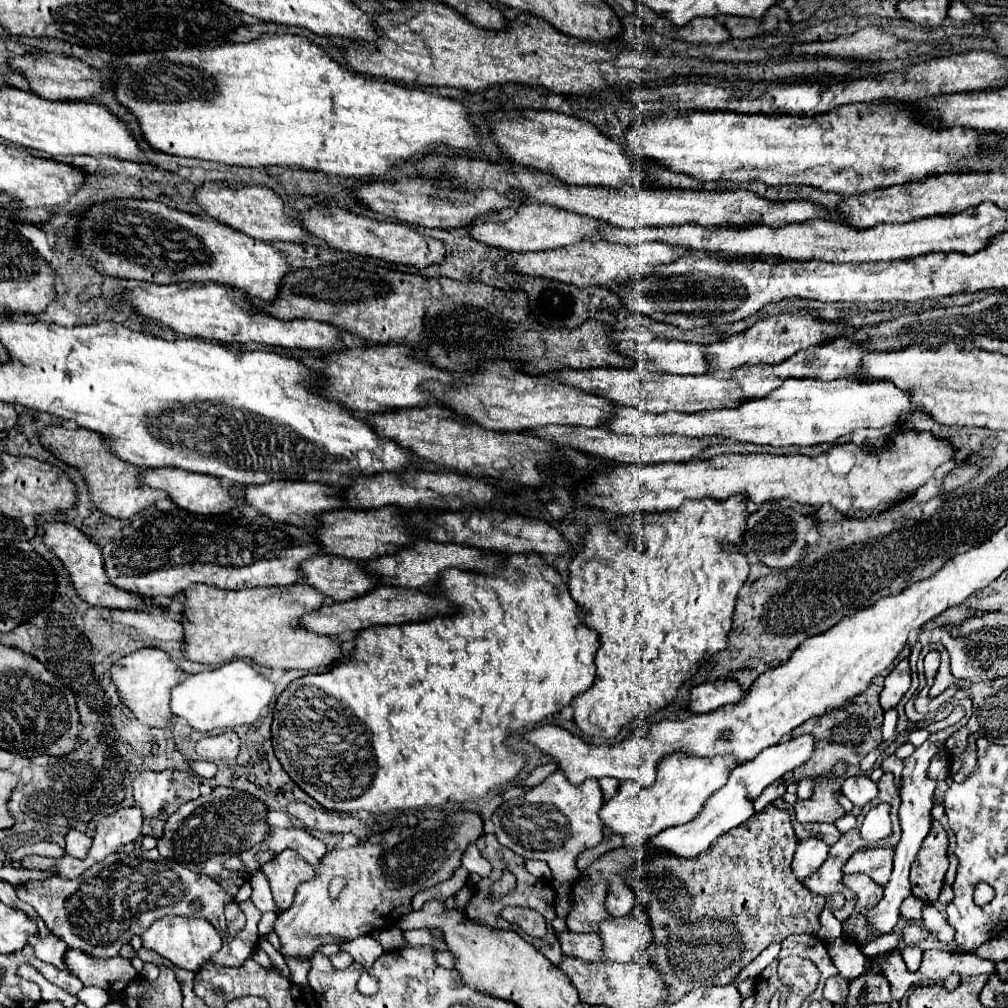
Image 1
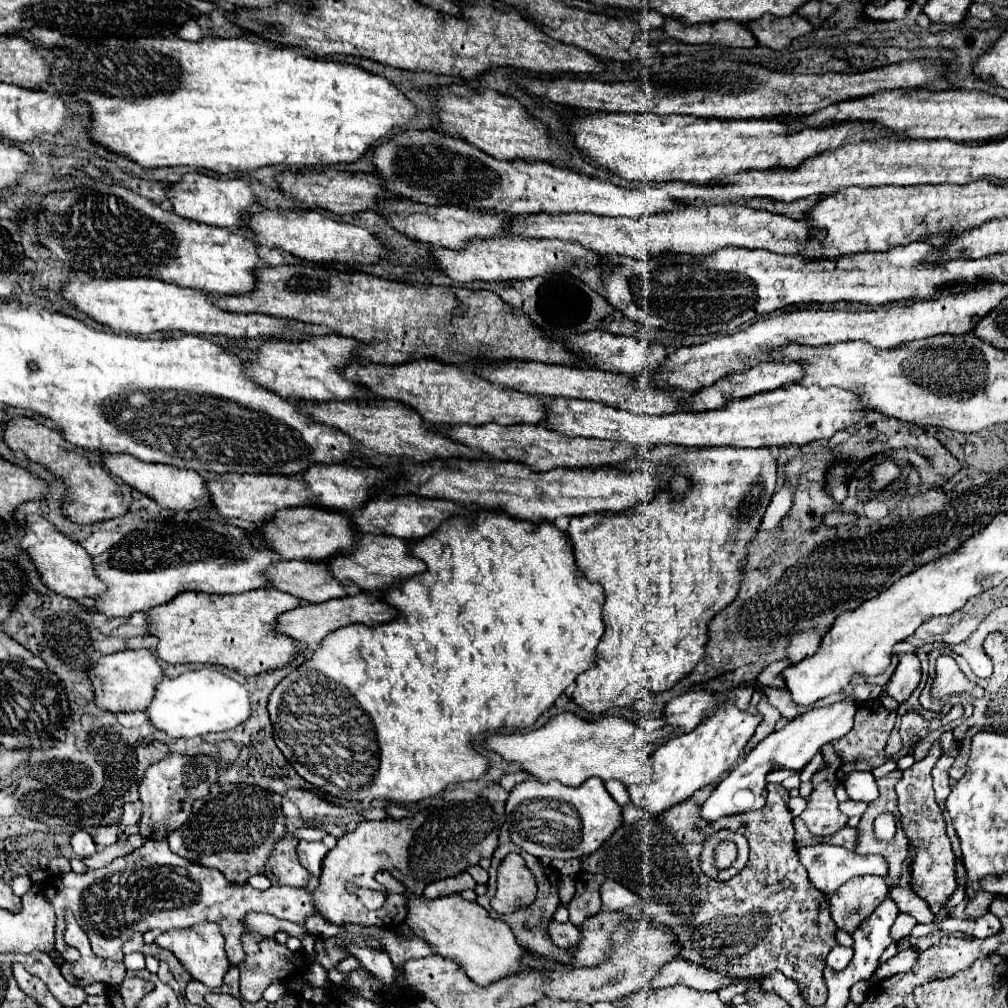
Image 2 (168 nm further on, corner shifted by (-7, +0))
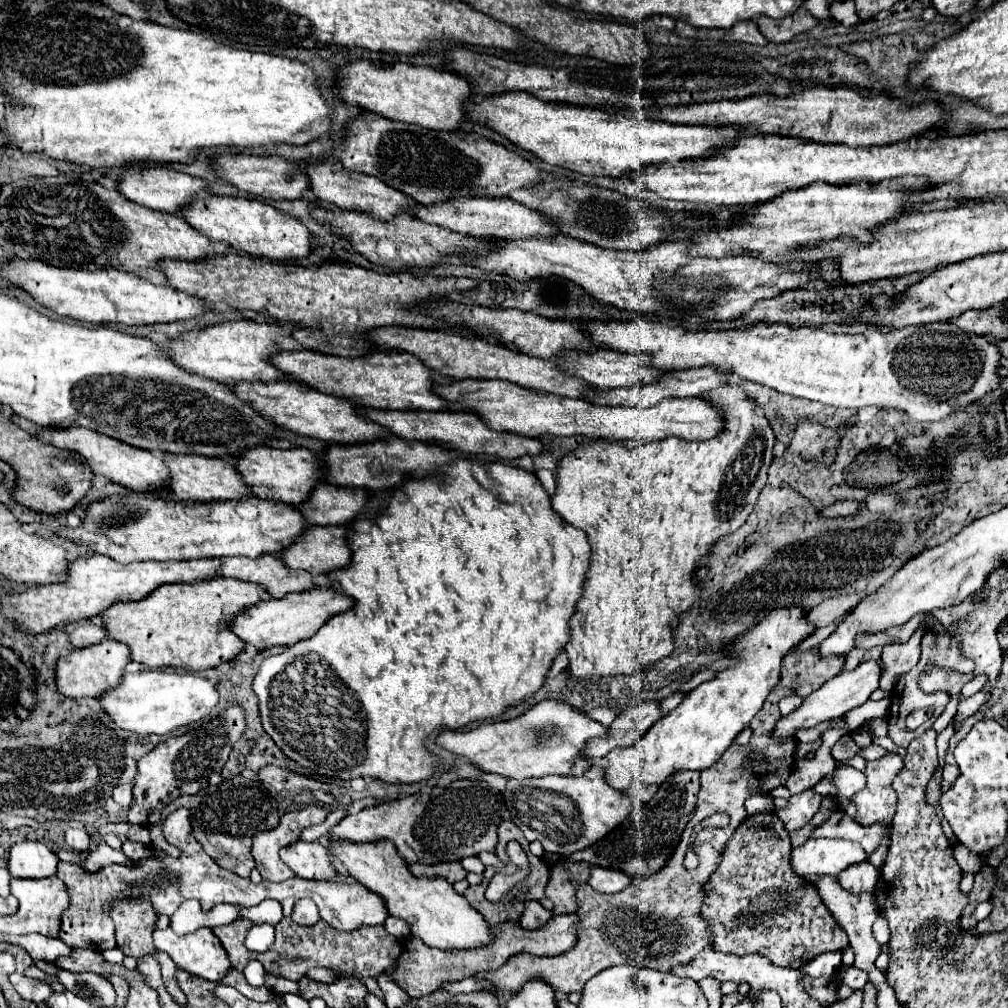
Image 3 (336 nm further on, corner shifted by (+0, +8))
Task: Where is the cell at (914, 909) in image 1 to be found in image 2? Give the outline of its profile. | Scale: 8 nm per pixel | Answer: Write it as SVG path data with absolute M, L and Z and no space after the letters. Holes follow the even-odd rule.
M899 913L899 917L895 919L895 925L891 927L891 937L893 937L893 941L895 941L895 943L901 941L901 937L909 935L911 929L913 929L915 925L917 925L917 921L915 921L911 915L907 915L907 913Z

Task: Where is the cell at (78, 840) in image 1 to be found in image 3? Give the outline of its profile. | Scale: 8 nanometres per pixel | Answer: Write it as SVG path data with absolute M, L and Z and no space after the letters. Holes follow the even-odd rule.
M68 829L66 831L66 845L70 849L84 853L90 849L90 843L92 843L92 839L84 829Z

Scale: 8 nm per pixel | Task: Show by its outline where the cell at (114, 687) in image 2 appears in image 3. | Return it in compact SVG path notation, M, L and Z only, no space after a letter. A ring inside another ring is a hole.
M104 639L96 645L88 645L82 649L72 649L68 655L56 661L56 689L70 699L98 697L102 691L120 683L126 663L130 663L130 649L112 639Z

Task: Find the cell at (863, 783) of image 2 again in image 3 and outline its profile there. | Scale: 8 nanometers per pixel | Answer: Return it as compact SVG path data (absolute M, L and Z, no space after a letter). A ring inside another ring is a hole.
M838 767L836 769L836 781L834 781L836 789L838 789L838 797L840 799L852 799L854 793L858 793L860 789L864 789L866 785L866 775L862 771L856 771L852 767Z

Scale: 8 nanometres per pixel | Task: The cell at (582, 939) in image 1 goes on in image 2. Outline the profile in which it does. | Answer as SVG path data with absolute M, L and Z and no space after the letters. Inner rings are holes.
M557 921L549 925L549 935L551 941L563 949L573 949L583 939L579 927L575 927L573 923L557 923Z

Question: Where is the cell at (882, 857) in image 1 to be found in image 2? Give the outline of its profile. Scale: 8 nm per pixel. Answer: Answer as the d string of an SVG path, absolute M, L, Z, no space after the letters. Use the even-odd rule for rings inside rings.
M831 843L807 845L807 847L801 847L797 853L799 853L801 865L807 869L809 881L819 891L823 891L827 895L833 893L845 881L849 881L851 877L857 877L857 875L879 875L879 877L887 877L889 875L889 865L887 865L887 861L881 855L857 855L853 851L847 851L847 849L831 845Z

